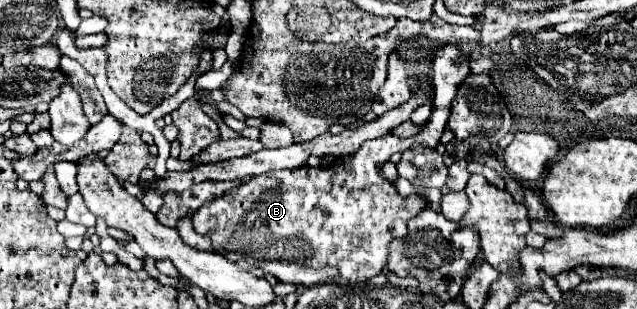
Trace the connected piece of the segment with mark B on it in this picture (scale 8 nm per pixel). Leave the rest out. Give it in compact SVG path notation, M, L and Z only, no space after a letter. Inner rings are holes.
M445 45L435 53L435 61L431 67L433 83L435 83L435 99L429 122L417 135L410 138L393 137L383 135L377 139L369 140L361 151L347 156L335 158L331 165L326 167L297 167L297 169L281 169L281 171L269 171L257 177L251 177L249 181L241 183L239 189L233 189L231 193L217 197L215 201L203 205L192 214L192 223L195 231L201 235L211 237L213 251L227 257L229 261L239 259L251 259L251 265L267 269L267 273L273 273L279 281L293 283L293 285L317 285L317 283L361 283L381 273L383 265L389 257L389 245L395 239L401 239L407 235L407 221L415 217L421 209L427 207L427 201L421 195L411 195L403 199L395 185L381 177L377 167L390 160L394 153L402 153L411 147L411 141L423 143L429 147L435 147L439 141L450 115L451 103L457 97L459 81L467 77L469 63L465 53L459 45Z

